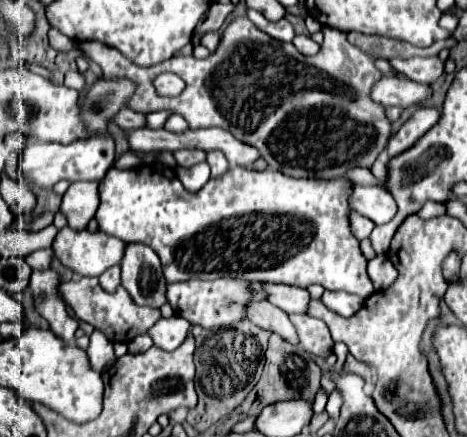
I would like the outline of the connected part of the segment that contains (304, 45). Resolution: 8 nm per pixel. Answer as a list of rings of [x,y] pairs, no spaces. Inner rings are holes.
[[[295,36],[295,38],[293,38],[293,46],[295,46],[301,54],[307,54],[307,56],[313,56],[315,52],[319,52],[319,44],[315,44],[309,36]]]

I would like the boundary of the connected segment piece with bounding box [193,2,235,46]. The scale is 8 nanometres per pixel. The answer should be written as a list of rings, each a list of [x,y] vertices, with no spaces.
[[[215,2],[211,4],[205,20],[195,28],[195,36],[193,36],[193,46],[201,44],[201,38],[205,36],[205,32],[219,32],[221,24],[227,20],[227,16],[233,12],[235,4],[221,4],[221,2]]]

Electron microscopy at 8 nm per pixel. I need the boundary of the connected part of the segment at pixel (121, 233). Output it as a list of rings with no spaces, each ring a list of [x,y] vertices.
[[[153,162],[131,170],[113,166],[99,182],[101,204],[95,218],[101,232],[121,238],[123,242],[151,246],[161,258],[167,282],[231,276],[247,282],[273,282],[301,288],[321,284],[327,290],[345,290],[367,298],[375,288],[367,276],[367,260],[359,248],[359,240],[351,232],[351,192],[353,182],[347,178],[305,180],[275,170],[255,172],[249,168],[231,168],[225,176],[211,178],[199,192],[189,192],[165,164]]]

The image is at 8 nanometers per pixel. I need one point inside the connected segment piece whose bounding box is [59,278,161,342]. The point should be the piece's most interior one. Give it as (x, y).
(121, 319)

